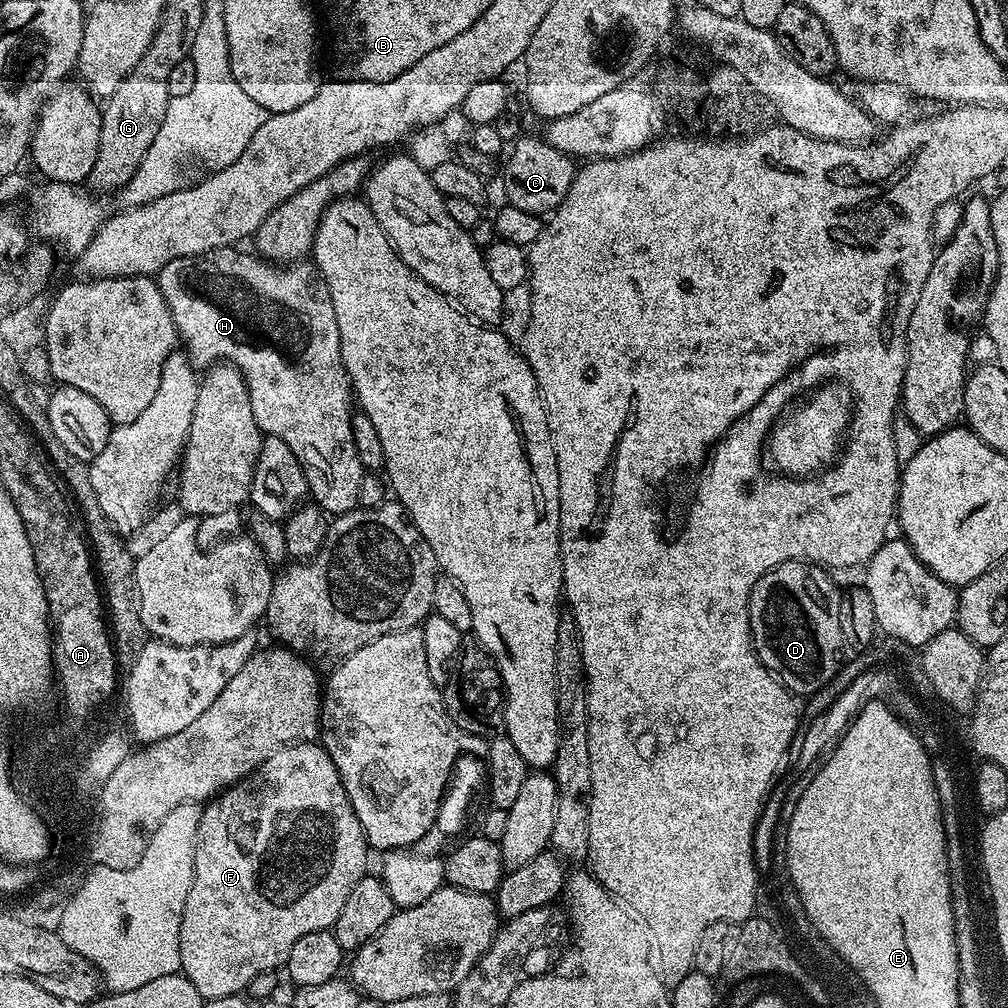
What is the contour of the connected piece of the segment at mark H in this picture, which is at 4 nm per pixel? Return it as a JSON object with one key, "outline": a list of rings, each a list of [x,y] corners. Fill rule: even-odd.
{"outline":[[[231,246],[201,256],[178,257],[162,266],[156,285],[166,298],[179,343],[193,365],[204,370],[217,361],[227,361],[241,372],[261,433],[282,438],[294,450],[294,458],[306,474],[311,499],[321,512],[335,518],[357,507],[358,486],[362,486],[366,469],[358,458],[358,446],[354,446],[354,393],[342,362],[330,290],[315,263],[273,262],[238,249]]]}

